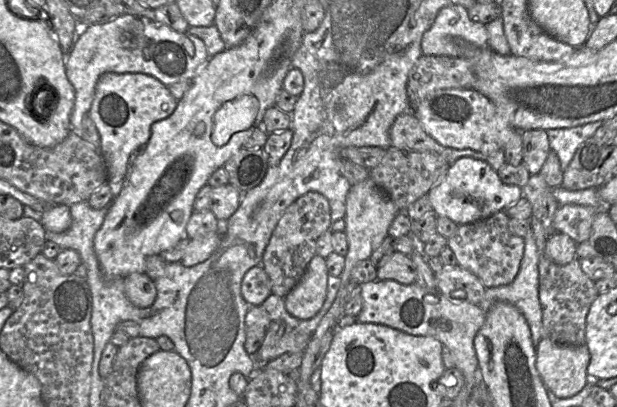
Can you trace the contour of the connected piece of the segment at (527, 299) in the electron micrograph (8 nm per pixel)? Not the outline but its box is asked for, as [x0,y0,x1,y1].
[480,231,542,347]

